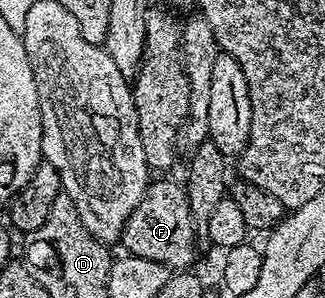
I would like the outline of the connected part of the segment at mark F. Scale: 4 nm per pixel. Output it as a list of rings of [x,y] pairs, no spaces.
[[[152,181],[123,229],[121,246],[132,258],[157,260],[172,271],[183,272],[197,257],[193,216],[190,215],[187,187],[179,182]]]

